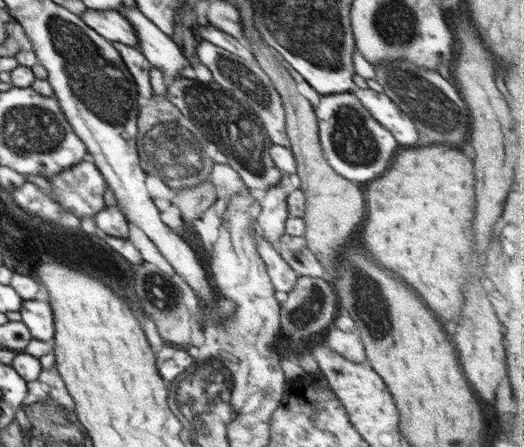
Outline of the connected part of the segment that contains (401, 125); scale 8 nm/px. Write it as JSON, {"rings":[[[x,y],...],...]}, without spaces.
{"rings":[[[360,88],[351,93],[356,96],[356,100],[361,101],[376,122],[380,122],[384,129],[394,135],[400,146],[420,146],[422,141],[410,116],[402,112],[386,94]]]}

